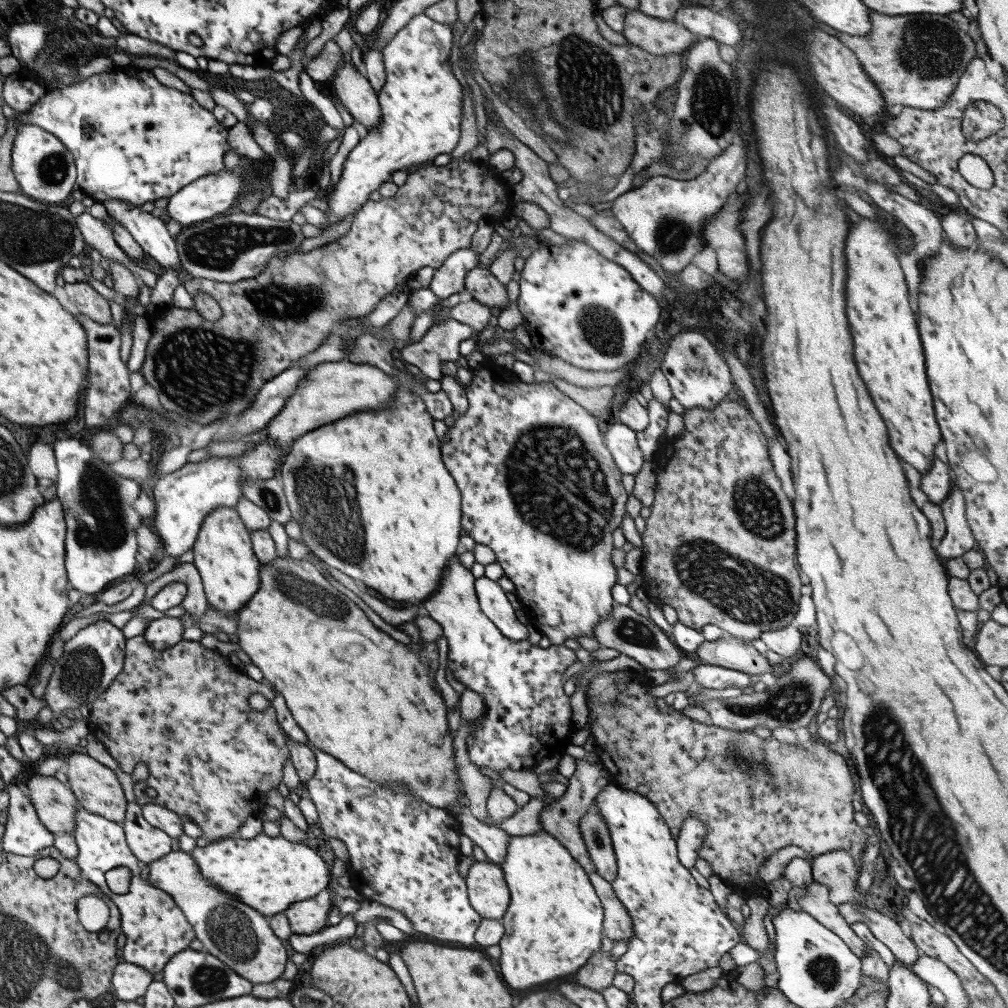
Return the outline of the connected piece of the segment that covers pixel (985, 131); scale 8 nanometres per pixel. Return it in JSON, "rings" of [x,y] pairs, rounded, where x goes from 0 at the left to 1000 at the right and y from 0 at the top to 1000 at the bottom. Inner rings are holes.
{"rings":[[[965,101],[957,107],[953,131],[961,139],[977,139],[993,129],[993,109],[979,101]]]}

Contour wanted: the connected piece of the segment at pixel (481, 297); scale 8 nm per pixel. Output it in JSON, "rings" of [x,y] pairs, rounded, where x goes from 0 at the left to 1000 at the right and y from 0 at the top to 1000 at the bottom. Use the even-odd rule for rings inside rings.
{"rings":[[[469,266],[461,274],[461,294],[467,294],[473,302],[481,304],[483,308],[501,308],[507,304],[505,292],[497,280],[493,280],[491,274],[487,274],[485,268]]]}

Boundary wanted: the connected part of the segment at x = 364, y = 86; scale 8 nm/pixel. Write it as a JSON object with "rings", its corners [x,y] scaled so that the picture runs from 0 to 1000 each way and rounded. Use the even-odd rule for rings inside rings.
{"rings":[[[340,63],[330,75],[332,99],[344,107],[354,125],[362,125],[364,131],[372,131],[378,125],[378,105],[374,91],[368,89],[364,77],[360,77],[350,63]]]}

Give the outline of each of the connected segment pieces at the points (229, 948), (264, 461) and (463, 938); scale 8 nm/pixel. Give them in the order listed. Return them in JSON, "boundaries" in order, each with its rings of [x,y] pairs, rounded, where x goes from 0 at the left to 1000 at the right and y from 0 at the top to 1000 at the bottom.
{"boundaries":[[[[168,845],[160,853],[154,853],[148,859],[148,875],[166,885],[176,901],[182,905],[184,913],[189,917],[193,931],[201,937],[201,944],[217,950],[231,964],[247,972],[249,976],[259,974],[277,974],[277,966],[283,956],[283,942],[279,931],[275,931],[267,919],[267,913],[253,901],[239,895],[237,889],[217,881],[213,875],[203,871],[195,855],[184,845]]],[[[273,435],[261,437],[261,438],[251,438],[253,442],[247,444],[245,448],[229,454],[205,454],[193,460],[182,460],[182,464],[164,470],[158,474],[152,482],[152,496],[154,496],[154,518],[152,524],[158,530],[162,538],[162,546],[168,552],[180,552],[188,544],[191,544],[195,530],[199,526],[201,516],[215,508],[217,504],[229,504],[233,506],[235,498],[241,494],[241,484],[247,478],[261,478],[261,476],[271,476],[277,474],[279,462],[283,460],[285,448],[291,442],[291,438],[283,444],[279,442]]],[[[311,744],[311,752],[313,752],[313,766],[309,770],[309,774],[305,776],[305,784],[303,788],[311,794],[313,802],[314,802],[314,808],[316,808],[316,817],[322,825],[324,831],[336,831],[342,841],[344,841],[344,849],[346,849],[346,861],[344,861],[344,869],[348,873],[348,883],[352,883],[360,893],[368,893],[368,895],[374,895],[374,897],[380,897],[380,899],[386,899],[388,903],[396,903],[410,919],[412,925],[418,925],[418,927],[424,927],[424,929],[430,929],[432,933],[438,933],[438,935],[449,935],[449,937],[459,937],[461,940],[473,940],[473,935],[471,935],[471,923],[475,921],[477,917],[477,909],[469,903],[467,895],[465,895],[465,889],[463,889],[463,877],[461,877],[461,871],[455,871],[453,869],[453,857],[455,857],[455,851],[457,851],[457,835],[455,835],[455,829],[459,829],[457,825],[457,819],[455,819],[455,813],[443,806],[443,804],[438,804],[438,802],[430,802],[426,798],[420,798],[420,794],[408,790],[406,786],[402,786],[402,782],[374,782],[374,778],[362,774],[360,770],[356,770],[354,766],[348,766],[342,758],[338,758],[336,754],[328,752],[326,748],[318,746],[318,744]]]]}

